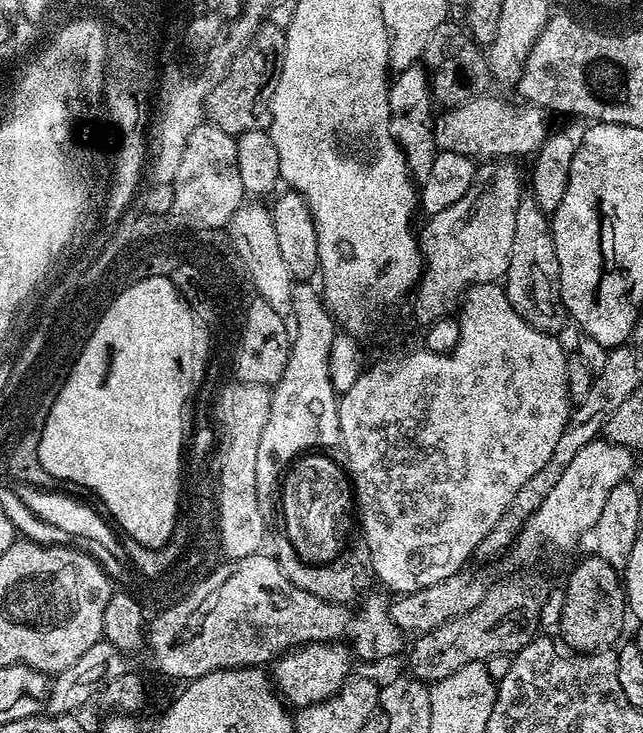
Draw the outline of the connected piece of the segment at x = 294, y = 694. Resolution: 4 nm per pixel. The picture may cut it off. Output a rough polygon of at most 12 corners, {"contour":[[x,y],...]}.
{"contour":[[343,643],[306,644],[279,657],[270,679],[293,709],[335,696],[350,679]]}

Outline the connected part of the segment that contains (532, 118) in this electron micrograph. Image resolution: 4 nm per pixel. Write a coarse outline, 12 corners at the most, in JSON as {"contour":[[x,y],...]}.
{"contour":[[477,94],[435,121],[439,151],[531,157],[550,131],[535,104]]}

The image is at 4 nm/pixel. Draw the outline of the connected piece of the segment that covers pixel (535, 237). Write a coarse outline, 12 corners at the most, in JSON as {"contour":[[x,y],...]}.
{"contour":[[534,199],[514,214],[502,287],[540,332],[566,313],[552,221]]}

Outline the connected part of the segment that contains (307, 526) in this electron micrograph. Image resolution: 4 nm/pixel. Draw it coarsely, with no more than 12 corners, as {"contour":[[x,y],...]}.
{"contour":[[322,452],[280,486],[284,535],[309,564],[342,551],[347,471]]}

